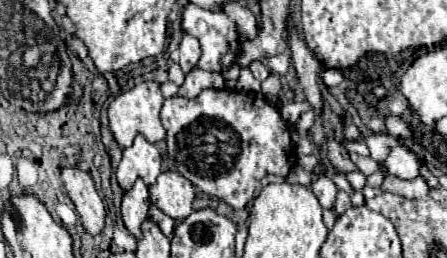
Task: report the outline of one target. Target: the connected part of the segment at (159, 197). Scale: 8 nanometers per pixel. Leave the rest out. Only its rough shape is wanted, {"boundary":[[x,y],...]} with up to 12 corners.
{"boundary":[[174,171],[150,187],[152,205],[174,221],[192,213],[194,185]]}

